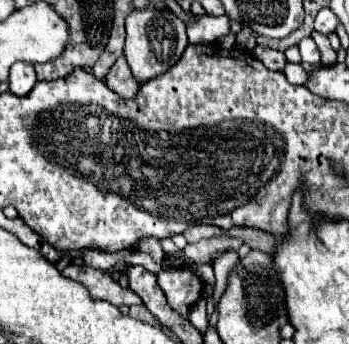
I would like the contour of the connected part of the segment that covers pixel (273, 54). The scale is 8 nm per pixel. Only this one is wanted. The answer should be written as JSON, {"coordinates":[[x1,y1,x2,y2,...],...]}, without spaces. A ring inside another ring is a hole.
{"coordinates":[[257,47,255,51,253,51,253,55,267,67,267,69,271,69,271,71,283,71,285,69,285,65,287,65,287,59,285,59,285,55,281,53,281,51,271,51,271,49,267,49,267,47]]}

